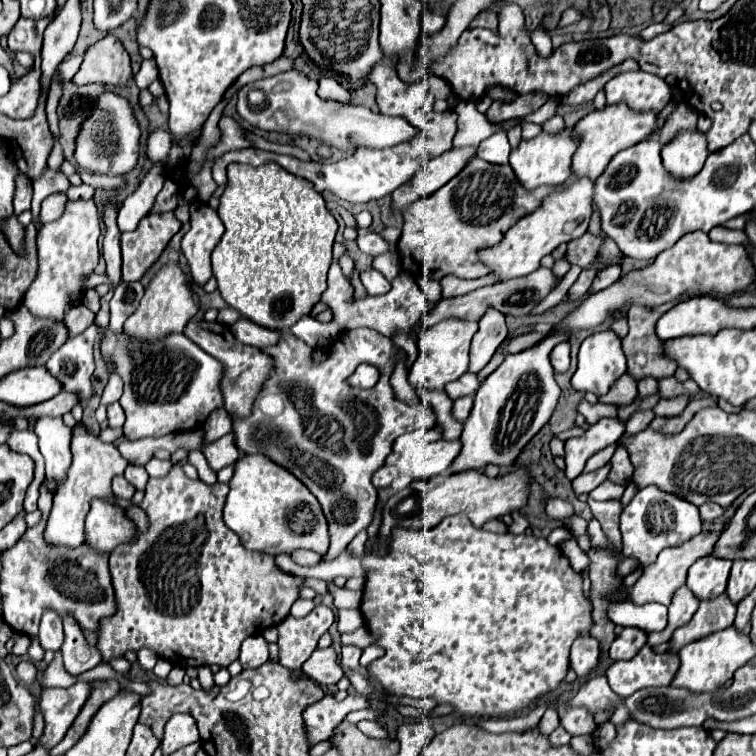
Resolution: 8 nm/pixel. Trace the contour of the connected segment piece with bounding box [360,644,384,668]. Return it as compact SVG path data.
M372 644L372 646L368 646L368 648L362 652L362 658L360 658L360 666L362 666L362 668L366 668L368 664L372 664L374 660L378 660L378 658L382 658L382 656L384 656L384 650L382 650L380 646Z

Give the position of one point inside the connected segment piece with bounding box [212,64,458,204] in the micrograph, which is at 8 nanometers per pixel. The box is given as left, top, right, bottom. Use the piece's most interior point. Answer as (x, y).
(369, 174)

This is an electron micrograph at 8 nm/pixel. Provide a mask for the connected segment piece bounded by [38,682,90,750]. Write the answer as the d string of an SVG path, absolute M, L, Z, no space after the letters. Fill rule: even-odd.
M76 682L70 688L50 688L42 690L40 712L44 714L44 736L38 740L44 748L54 748L72 726L74 718L82 710L84 702L90 696L88 682Z

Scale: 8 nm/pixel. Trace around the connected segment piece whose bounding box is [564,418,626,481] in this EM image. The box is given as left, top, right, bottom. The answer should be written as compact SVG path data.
M602 418L590 426L580 438L570 438L565 442L565 475L569 480L579 476L586 461L598 450L617 443L626 430L626 422L618 418Z

